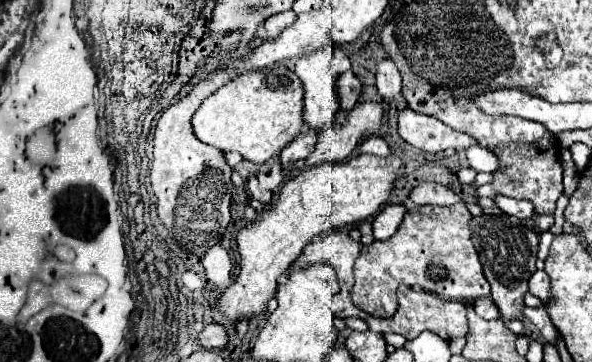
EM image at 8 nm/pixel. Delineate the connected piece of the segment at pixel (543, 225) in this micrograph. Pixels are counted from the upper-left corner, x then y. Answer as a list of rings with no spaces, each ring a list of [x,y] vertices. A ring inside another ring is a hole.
[[[541,215],[537,219],[529,219],[529,221],[523,221],[527,227],[537,227],[539,231],[547,231],[551,225],[553,225],[553,215]]]

